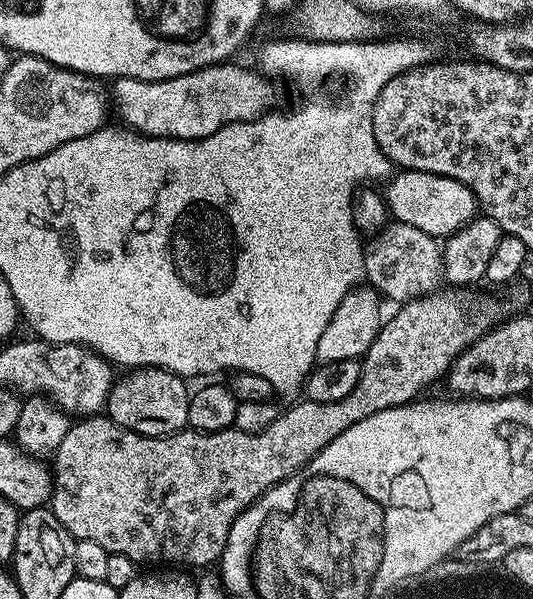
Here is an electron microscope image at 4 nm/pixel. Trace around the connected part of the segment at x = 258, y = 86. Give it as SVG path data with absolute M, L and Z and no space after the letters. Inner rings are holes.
M234 63L208 65L206 69L196 69L187 75L179 75L176 79L162 81L140 81L130 77L119 77L112 82L111 105L117 108L121 116L120 124L135 133L143 133L147 137L173 137L176 141L198 141L207 135L215 135L221 126L236 121L254 121L264 113L270 112L273 105L273 85L270 78L260 72L252 73L249 69L240 69Z

